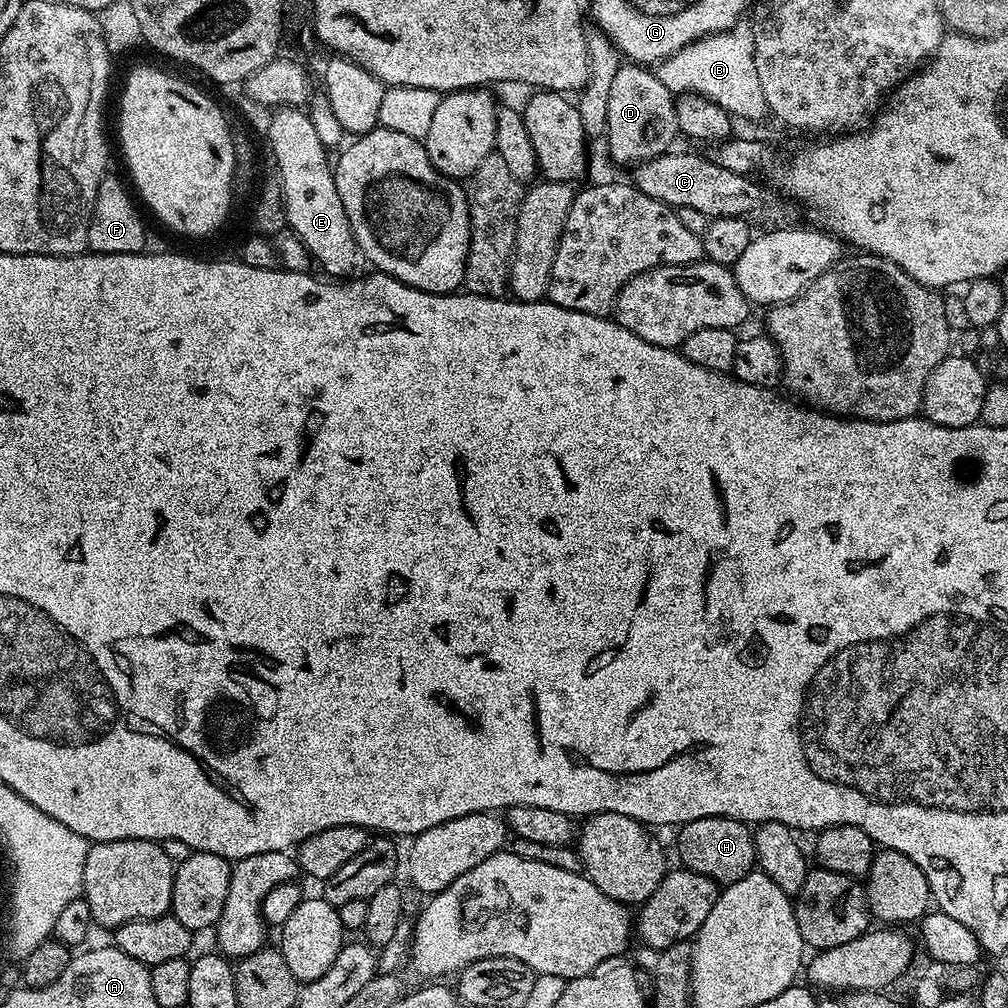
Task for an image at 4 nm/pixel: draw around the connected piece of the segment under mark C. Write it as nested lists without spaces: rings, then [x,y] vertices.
[[[668,151],[663,156],[654,157],[652,160],[642,161],[635,165],[633,176],[630,176],[631,183],[636,185],[642,194],[650,194],[650,198],[658,198],[658,202],[668,204],[671,208],[685,210],[689,208],[692,212],[701,212],[707,218],[747,218],[755,222],[764,216],[772,208],[772,196],[760,184],[755,184],[755,179],[734,174],[734,170],[726,170],[709,160],[707,155],[695,156],[695,151],[686,153],[674,153]]]

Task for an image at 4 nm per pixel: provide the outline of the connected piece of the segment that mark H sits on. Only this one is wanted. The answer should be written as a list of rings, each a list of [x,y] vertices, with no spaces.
[[[725,816],[695,819],[679,827],[676,848],[679,863],[694,873],[710,877],[722,886],[740,881],[756,864],[756,847],[749,825]]]

